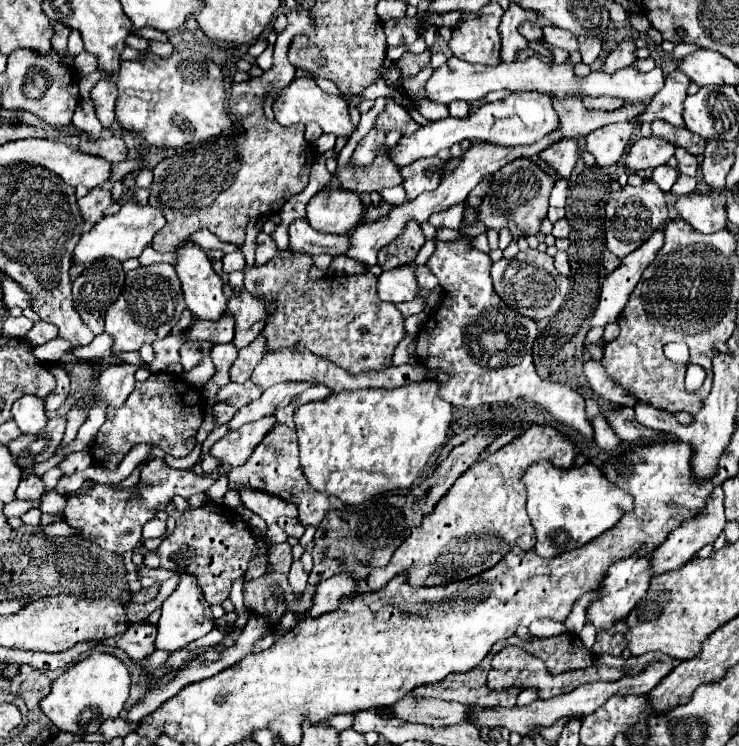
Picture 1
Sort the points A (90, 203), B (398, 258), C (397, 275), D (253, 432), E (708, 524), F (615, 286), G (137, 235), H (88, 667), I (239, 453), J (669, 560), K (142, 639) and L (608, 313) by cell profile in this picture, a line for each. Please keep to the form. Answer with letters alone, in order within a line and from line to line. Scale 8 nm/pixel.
A
B
C
D I
E J
F L
G
H
K

